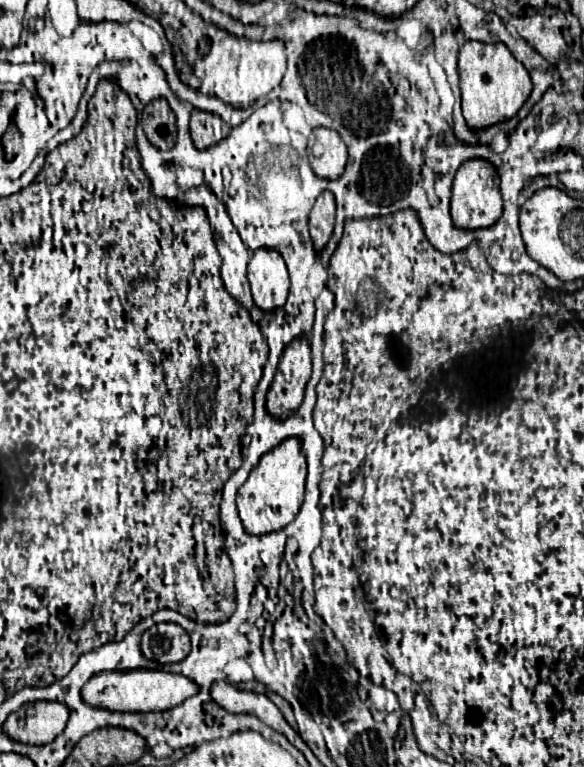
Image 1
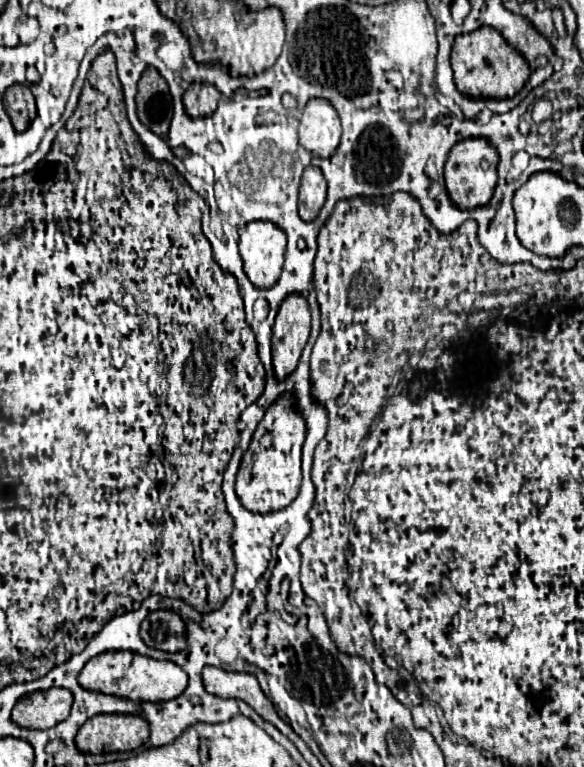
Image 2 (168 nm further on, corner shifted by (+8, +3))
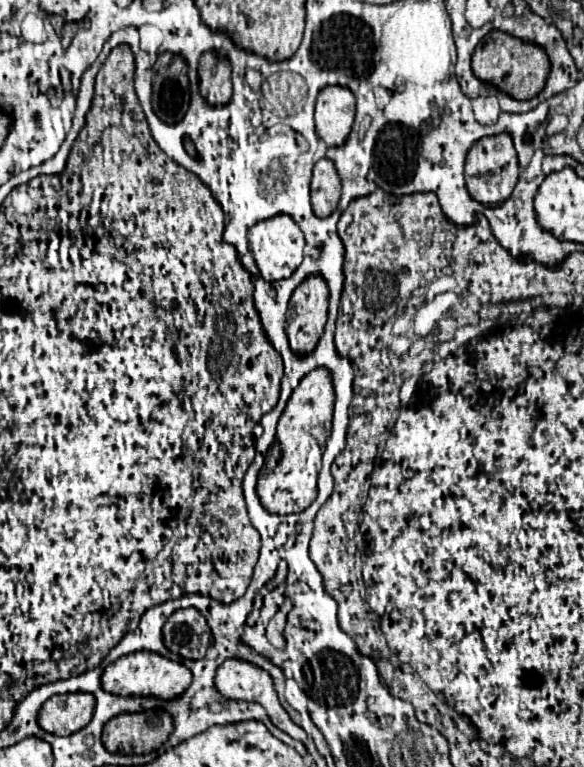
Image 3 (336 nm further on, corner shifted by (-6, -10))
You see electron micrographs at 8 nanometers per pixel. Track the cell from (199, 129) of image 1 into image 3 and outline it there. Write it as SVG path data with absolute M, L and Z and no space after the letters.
M206 52L198 64L200 94L210 106L226 106L232 100L230 64L216 54Z

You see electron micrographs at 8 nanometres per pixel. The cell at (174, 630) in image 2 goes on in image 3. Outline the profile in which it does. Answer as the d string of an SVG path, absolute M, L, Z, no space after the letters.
M186 608L186 610L176 610L166 620L162 628L162 638L164 646L172 654L178 654L180 658L200 660L204 658L210 646L212 634L202 614L194 608Z

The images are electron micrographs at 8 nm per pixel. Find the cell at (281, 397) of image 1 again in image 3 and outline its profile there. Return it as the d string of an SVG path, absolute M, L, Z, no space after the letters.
M306 278L298 290L294 290L288 306L286 334L290 348L298 356L314 352L322 338L328 308L328 286L324 278Z

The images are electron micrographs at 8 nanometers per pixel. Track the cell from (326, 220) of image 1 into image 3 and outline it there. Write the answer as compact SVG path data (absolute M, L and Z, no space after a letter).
M322 158L314 164L312 176L312 210L318 218L330 216L340 200L340 178L334 164L328 158Z

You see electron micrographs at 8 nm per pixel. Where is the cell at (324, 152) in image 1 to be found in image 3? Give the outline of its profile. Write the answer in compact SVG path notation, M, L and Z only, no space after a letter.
M328 86L318 94L316 102L316 134L330 148L342 146L350 132L356 114L354 94L342 86Z

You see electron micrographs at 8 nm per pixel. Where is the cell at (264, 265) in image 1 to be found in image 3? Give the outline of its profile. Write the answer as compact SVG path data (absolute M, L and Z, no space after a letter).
M278 216L268 218L264 222L254 224L248 230L250 240L250 252L258 264L258 270L266 282L276 282L290 278L294 270L302 264L302 252L304 252L304 234L298 228L298 224L290 216Z

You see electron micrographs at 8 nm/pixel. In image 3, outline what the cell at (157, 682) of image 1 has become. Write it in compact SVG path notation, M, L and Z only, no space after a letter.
M154 652L126 654L118 658L116 662L112 662L110 666L106 666L102 674L102 690L116 696L124 696L124 698L154 696L160 700L174 700L190 688L190 682L192 682L192 672L184 664L162 658L160 654L154 654Z

